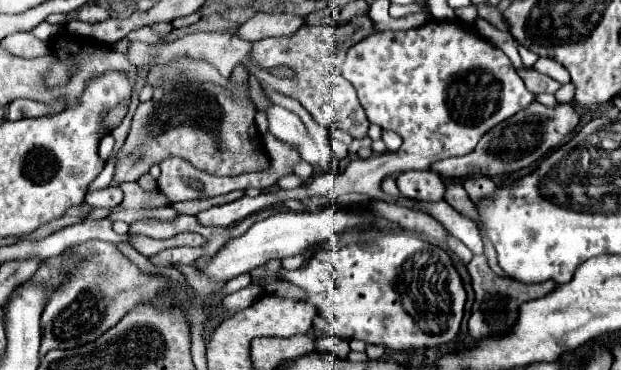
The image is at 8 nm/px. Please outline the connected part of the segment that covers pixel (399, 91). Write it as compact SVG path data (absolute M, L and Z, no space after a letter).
M431 19L415 29L383 31L361 39L347 51L345 61L341 63L341 73L357 89L357 97L367 113L367 119L377 123L381 129L396 132L402 138L401 147L393 153L353 161L343 173L325 173L297 189L279 189L211 207L199 213L197 221L207 227L231 227L253 213L281 205L289 199L339 199L347 193L359 193L367 195L371 201L385 201L427 213L435 217L451 235L461 239L473 255L483 255L481 235L469 217L455 211L445 201L421 203L403 195L387 195L381 189L381 181L391 173L429 169L435 161L467 155L477 147L479 139L489 129L525 109L535 95L525 89L509 57L495 45L483 41L483 37L475 35L475 31L465 23Z

